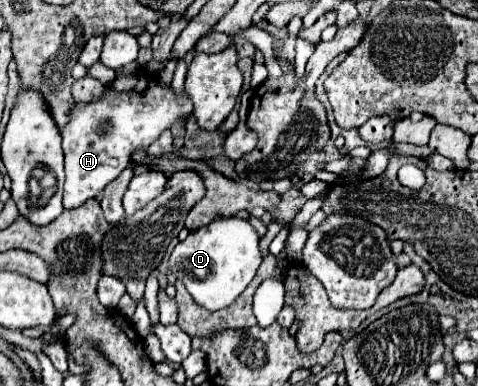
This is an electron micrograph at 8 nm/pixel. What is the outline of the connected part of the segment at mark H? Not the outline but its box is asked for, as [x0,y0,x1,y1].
[61,68,191,208]

